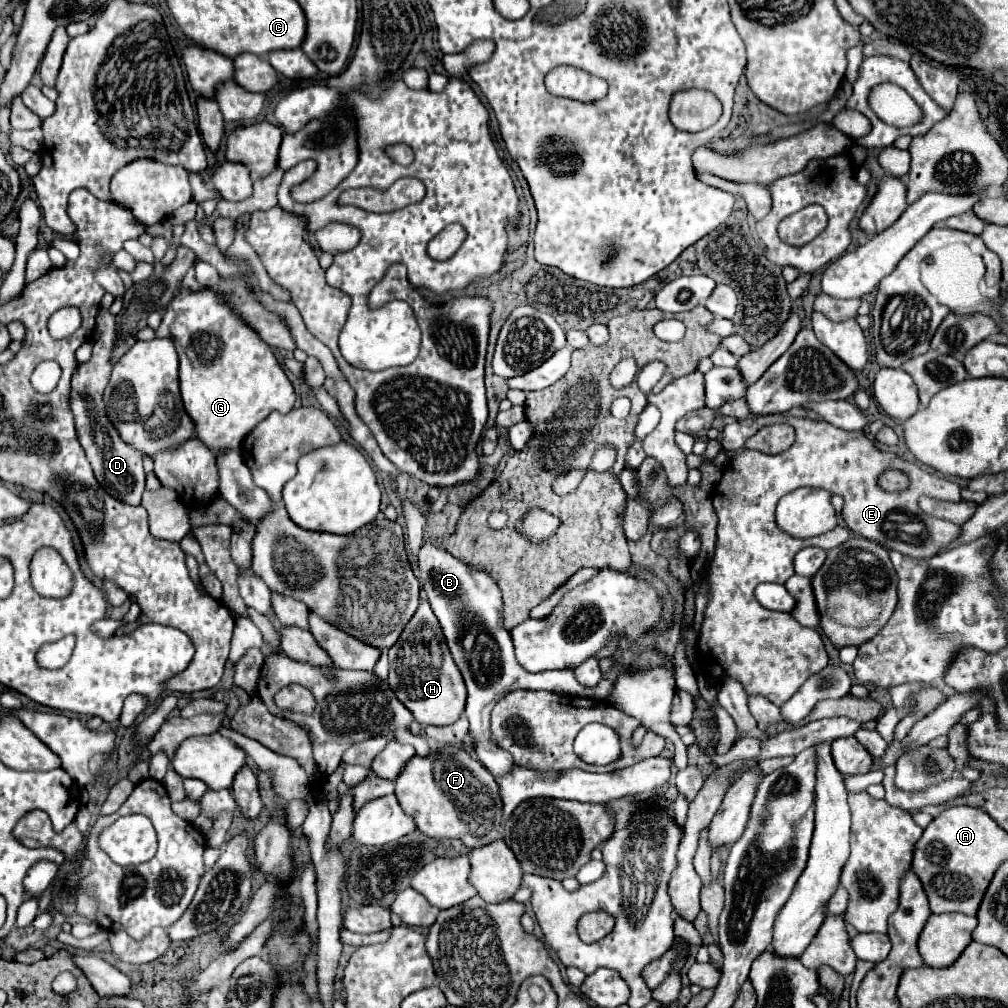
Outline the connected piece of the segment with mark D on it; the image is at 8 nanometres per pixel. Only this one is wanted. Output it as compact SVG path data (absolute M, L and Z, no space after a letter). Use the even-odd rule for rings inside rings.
M100 308L98 316L96 316L96 328L100 330L100 338L94 342L94 349L88 362L78 364L76 372L72 374L72 390L70 390L70 408L74 412L74 422L76 422L76 434L78 434L78 442L82 444L86 458L94 470L94 476L98 480L98 484L116 500L130 504L130 506L138 506L140 498L142 498L142 490L144 490L144 468L142 468L142 456L140 452L130 446L128 442L124 442L118 434L118 430L114 428L114 424L110 422L108 414L106 414L106 406L102 400L104 388L110 380L110 348L114 346L116 340L116 320L114 316L106 310Z

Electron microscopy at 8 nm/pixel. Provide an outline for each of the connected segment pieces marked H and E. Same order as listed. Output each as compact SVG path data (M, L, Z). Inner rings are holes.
M422 602L400 634L398 642L390 648L390 674L388 684L398 696L398 700L414 714L416 722L422 726L446 726L460 718L466 702L466 688L462 674L458 672L442 628L428 602Z
M786 414L726 424L722 430L722 446L732 452L732 460L728 468L724 468L722 480L712 498L718 516L716 550L706 572L708 604L700 624L698 654L702 664L706 664L704 674L714 682L724 678L738 680L748 696L764 696L772 704L782 706L794 696L806 678L828 664L828 654L824 640L816 630L802 628L790 614L762 608L754 598L754 588L760 582L786 582L794 574L792 562L798 550L808 546L832 550L850 538L850 530L862 538L878 542L886 550L896 550L914 558L932 558L950 544L954 536L958 536L958 526L926 516L918 508L918 496L926 494L932 498L960 500L960 486L906 462L892 452L878 450L862 430L846 432L826 422ZM768 424L794 426L794 444L776 456L744 448L746 440ZM884 468L906 472L910 476L910 488L906 492L882 492L876 480ZM800 486L824 488L844 496L844 522L850 530L836 526L834 530L809 540L780 532L774 520L776 502Z

